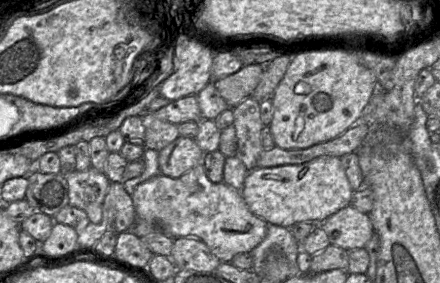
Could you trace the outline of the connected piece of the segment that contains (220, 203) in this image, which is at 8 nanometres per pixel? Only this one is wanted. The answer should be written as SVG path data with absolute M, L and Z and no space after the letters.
M202 164L179 178L151 177L135 188L131 198L137 220L156 225L172 238L199 238L221 262L231 263L237 254L250 252L267 233L267 222L250 211L241 192L224 182L211 182Z

